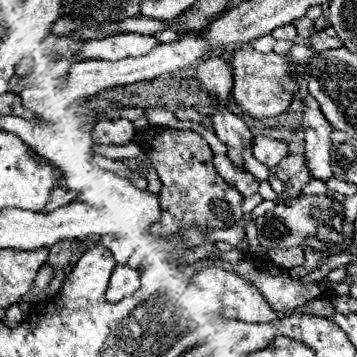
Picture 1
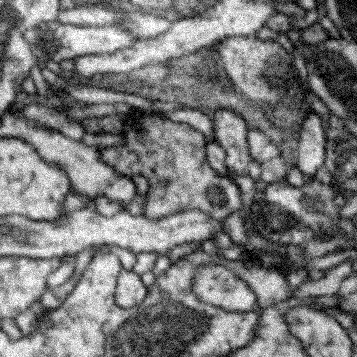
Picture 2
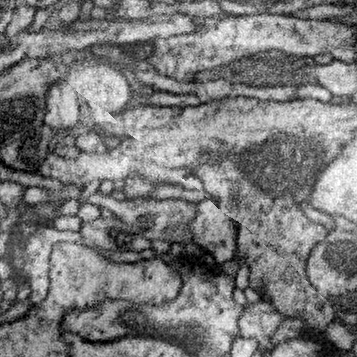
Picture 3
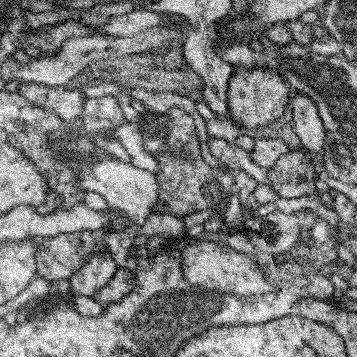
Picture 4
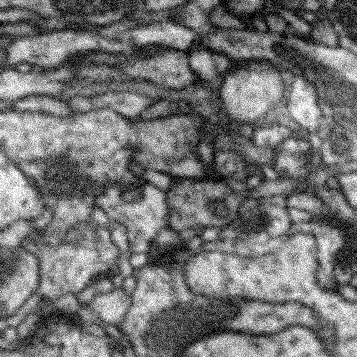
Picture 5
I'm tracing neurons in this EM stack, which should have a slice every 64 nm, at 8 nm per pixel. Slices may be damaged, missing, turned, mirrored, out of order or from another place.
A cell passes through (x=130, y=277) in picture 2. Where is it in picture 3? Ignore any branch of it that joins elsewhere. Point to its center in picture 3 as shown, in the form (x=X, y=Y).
(x=260, y=321)

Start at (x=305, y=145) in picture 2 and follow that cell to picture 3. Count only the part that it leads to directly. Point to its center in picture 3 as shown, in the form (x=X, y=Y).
(x=63, y=107)

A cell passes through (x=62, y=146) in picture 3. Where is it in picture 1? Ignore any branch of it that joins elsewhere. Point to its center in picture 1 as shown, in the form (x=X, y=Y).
(x=288, y=179)

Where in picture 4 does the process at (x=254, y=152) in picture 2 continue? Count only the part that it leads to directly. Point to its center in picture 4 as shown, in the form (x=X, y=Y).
(x=265, y=152)

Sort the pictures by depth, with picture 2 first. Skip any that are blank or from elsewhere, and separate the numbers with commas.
2, 1, 4, 5, 3

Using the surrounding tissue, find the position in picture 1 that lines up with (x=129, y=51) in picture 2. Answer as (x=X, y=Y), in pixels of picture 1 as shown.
(x=135, y=60)

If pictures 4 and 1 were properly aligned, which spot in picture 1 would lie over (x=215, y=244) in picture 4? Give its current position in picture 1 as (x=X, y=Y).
(x=224, y=265)

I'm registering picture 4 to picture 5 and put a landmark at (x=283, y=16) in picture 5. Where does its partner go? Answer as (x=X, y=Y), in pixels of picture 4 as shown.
(x=286, y=28)

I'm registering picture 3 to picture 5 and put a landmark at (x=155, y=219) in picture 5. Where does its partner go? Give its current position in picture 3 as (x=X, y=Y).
(x=212, y=229)

